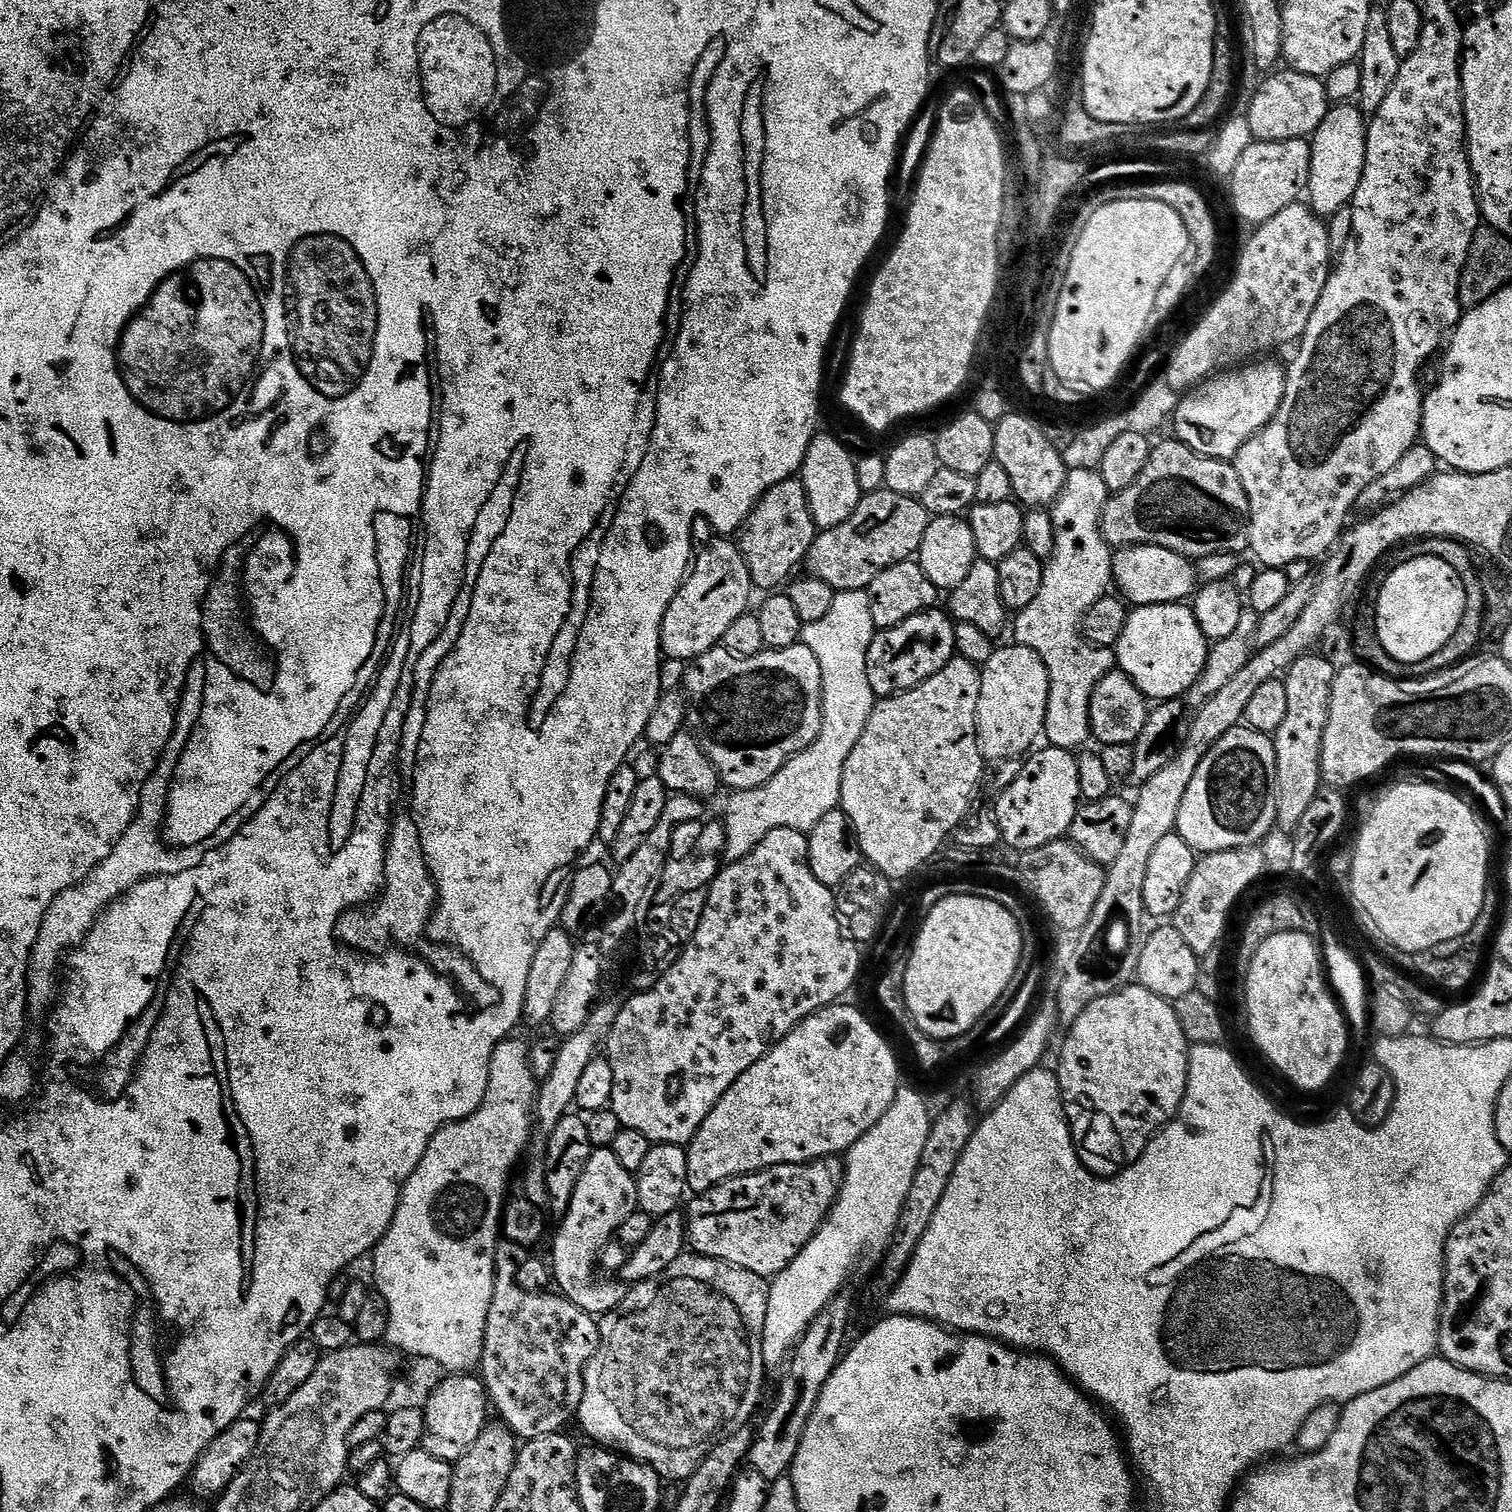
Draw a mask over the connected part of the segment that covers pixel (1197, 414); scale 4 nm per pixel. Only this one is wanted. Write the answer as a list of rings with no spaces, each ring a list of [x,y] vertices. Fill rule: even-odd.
[[[1248,362],[1199,383],[1179,401],[1174,413],[1175,439],[1203,456],[1232,458],[1256,432],[1272,421],[1284,397],[1286,372],[1276,364]]]

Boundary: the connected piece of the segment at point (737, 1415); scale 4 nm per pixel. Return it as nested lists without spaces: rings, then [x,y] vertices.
[[[745,1268],[740,1272],[740,1304],[736,1304],[736,1296],[732,1296],[732,1304],[728,1304],[728,1300],[720,1300],[720,1296],[716,1296],[716,1288],[724,1288],[724,1280],[728,1280],[728,1276],[732,1276],[732,1272],[708,1272],[708,1302],[710,1302],[708,1308],[618,1307],[599,1319],[599,1349],[584,1367],[584,1393],[582,1394],[582,1402],[578,1413],[580,1428],[592,1439],[589,1441],[600,1446],[611,1446],[629,1457],[648,1464],[665,1481],[677,1480],[677,1482],[683,1482],[696,1473],[698,1466],[705,1460],[706,1454],[710,1450],[714,1450],[714,1446],[723,1444],[741,1428],[749,1427],[750,1421],[748,1419],[755,1414],[756,1407],[760,1404],[760,1391],[764,1388],[763,1372],[766,1372],[766,1365],[761,1340],[770,1297],[768,1297],[769,1281],[758,1274],[748,1276],[748,1273],[750,1273],[750,1270]]]

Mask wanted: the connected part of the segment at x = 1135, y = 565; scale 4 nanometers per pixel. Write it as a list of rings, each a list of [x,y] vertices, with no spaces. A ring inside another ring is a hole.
[[[1145,542],[1120,546],[1112,556],[1112,579],[1115,587],[1120,587],[1121,594],[1129,600],[1129,605],[1178,604],[1197,591],[1196,568],[1192,564],[1195,563],[1184,553],[1164,548],[1161,544]]]

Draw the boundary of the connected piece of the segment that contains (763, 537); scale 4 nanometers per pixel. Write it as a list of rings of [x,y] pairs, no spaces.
[[[793,478],[784,480],[771,488],[756,503],[754,510],[748,516],[746,532],[752,535],[752,552],[745,551],[744,560],[748,563],[753,585],[757,589],[779,589],[776,587],[780,583],[783,585],[797,571],[795,568],[799,564],[801,567],[805,563],[810,546],[818,535],[816,523],[813,522],[810,514],[803,483],[799,479]]]

